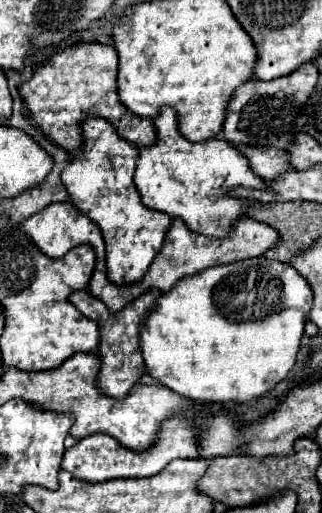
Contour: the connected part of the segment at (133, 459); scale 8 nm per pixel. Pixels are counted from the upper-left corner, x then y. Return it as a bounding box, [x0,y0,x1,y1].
[61,420,197,484]

